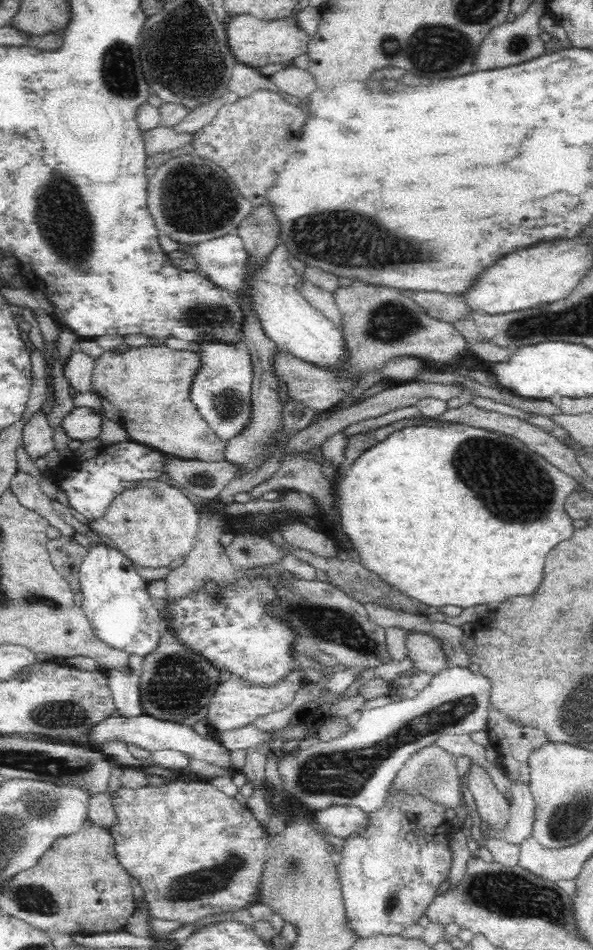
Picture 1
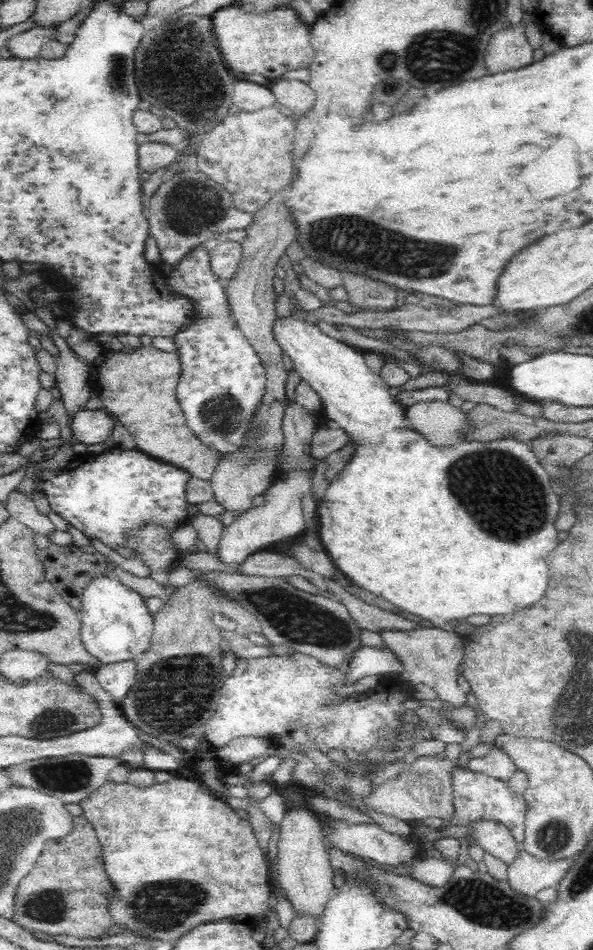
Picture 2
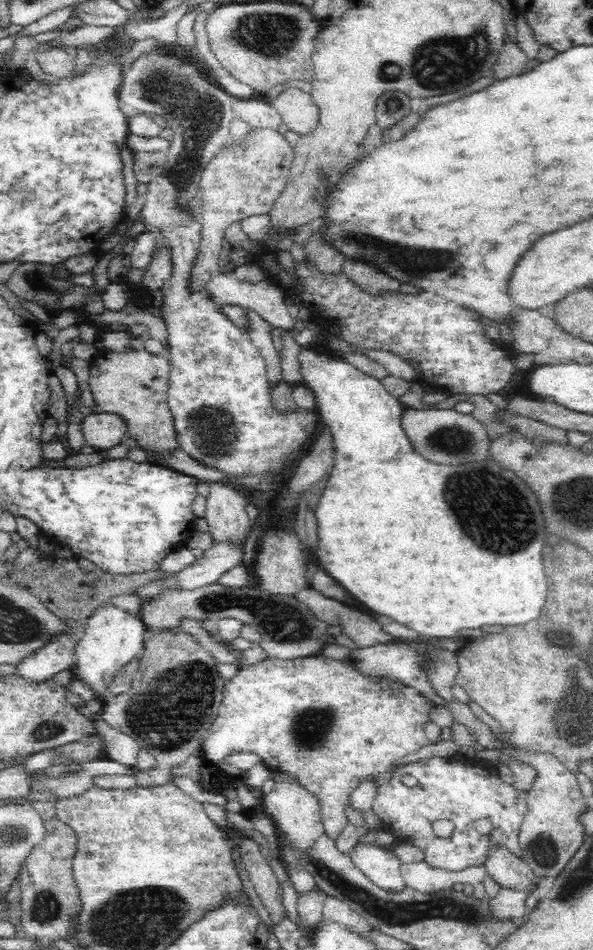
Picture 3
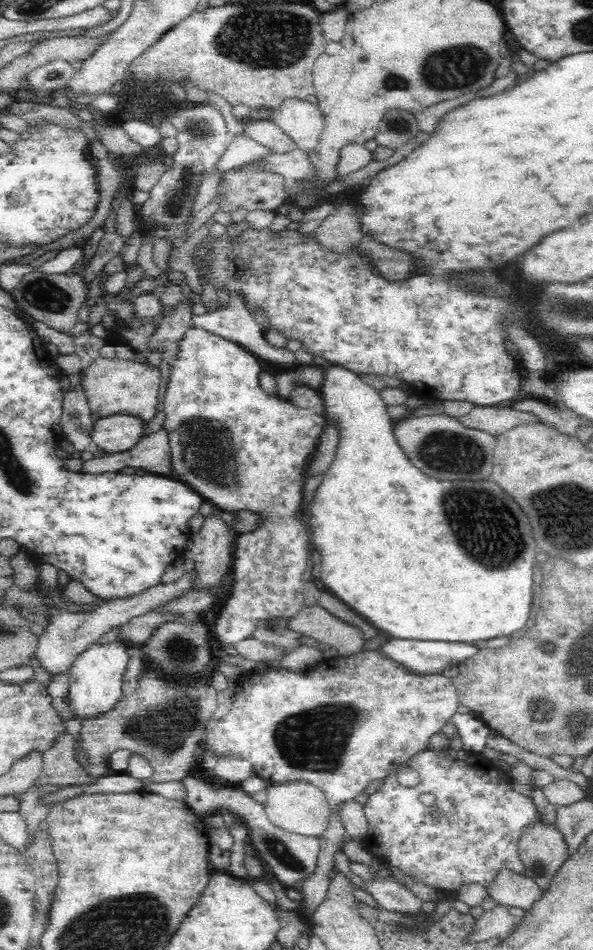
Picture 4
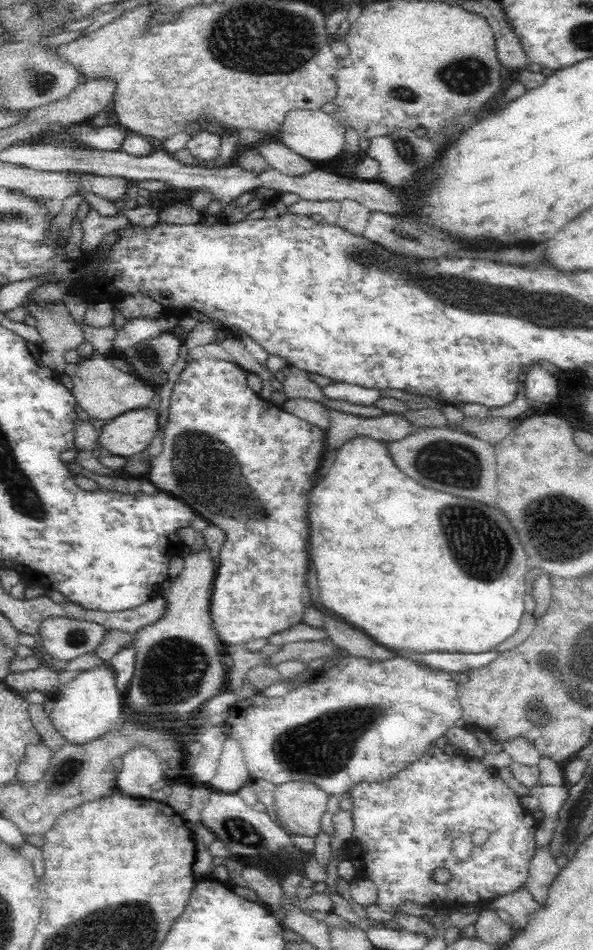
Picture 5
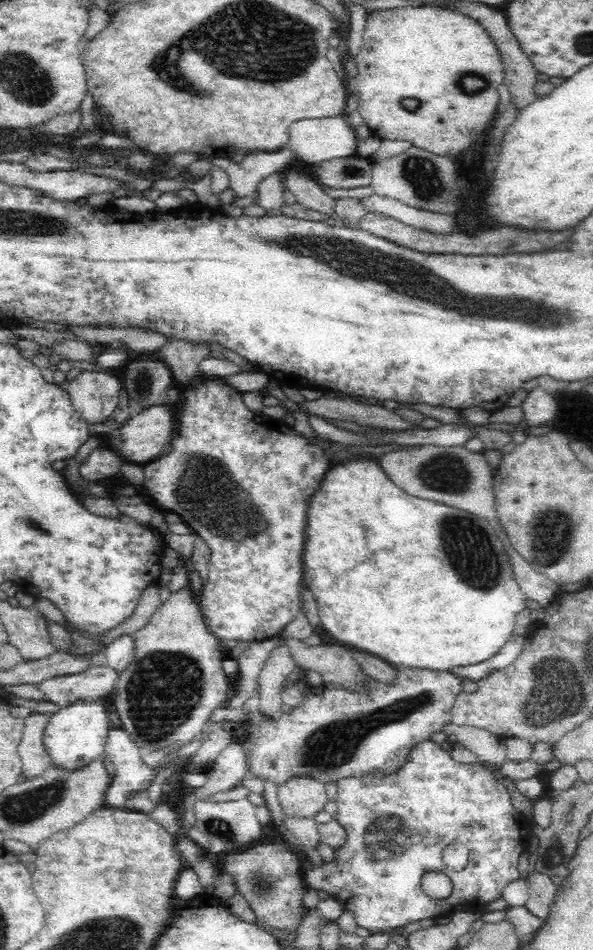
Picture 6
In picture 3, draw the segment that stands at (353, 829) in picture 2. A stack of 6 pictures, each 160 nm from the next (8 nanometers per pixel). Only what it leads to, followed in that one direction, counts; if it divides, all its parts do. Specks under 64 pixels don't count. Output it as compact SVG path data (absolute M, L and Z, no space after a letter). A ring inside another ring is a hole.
M357 842L352 846L349 855L354 865L378 886L394 891L405 888L406 884L400 870L402 860L394 852L393 845Z

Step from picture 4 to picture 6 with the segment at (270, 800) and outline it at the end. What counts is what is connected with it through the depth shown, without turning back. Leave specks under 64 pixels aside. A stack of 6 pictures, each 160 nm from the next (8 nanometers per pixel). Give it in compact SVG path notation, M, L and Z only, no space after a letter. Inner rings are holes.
M292 778L278 785L277 796L287 818L314 818L329 798L326 788L313 778Z

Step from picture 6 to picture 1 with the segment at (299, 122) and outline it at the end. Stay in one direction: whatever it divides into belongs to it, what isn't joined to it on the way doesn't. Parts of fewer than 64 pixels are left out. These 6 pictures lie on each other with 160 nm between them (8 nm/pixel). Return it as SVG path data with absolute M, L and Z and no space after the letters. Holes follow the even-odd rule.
M290 65L278 72L274 72L268 78L277 86L280 92L284 92L289 96L300 96L306 98L310 96L310 92L314 90L314 75L310 71L296 68Z

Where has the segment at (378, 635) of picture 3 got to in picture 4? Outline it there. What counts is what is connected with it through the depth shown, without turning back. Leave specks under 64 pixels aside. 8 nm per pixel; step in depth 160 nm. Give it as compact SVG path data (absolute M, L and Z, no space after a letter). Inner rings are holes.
M317 604L303 606L291 618L291 628L328 644L338 655L344 657L363 652L367 642L366 635L360 628L347 624L342 618L332 615L328 609Z

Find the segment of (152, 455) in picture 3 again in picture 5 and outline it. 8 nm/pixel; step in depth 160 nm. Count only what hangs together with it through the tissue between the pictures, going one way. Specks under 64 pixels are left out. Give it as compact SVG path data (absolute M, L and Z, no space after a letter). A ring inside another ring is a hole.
M66 293L63 296L68 310L74 320L80 325L84 334L85 341L93 348L92 358L85 360L78 366L78 370L72 376L73 387L71 392L75 397L77 405L86 412L92 419L110 420L119 414L136 410L142 407L154 405L158 397L158 387L150 381L146 381L136 374L136 371L124 372L112 366L109 361L109 355L113 346L113 340L116 336L116 331L113 324L108 327L93 327L84 324L84 316L87 310L89 300L85 299L80 294Z

